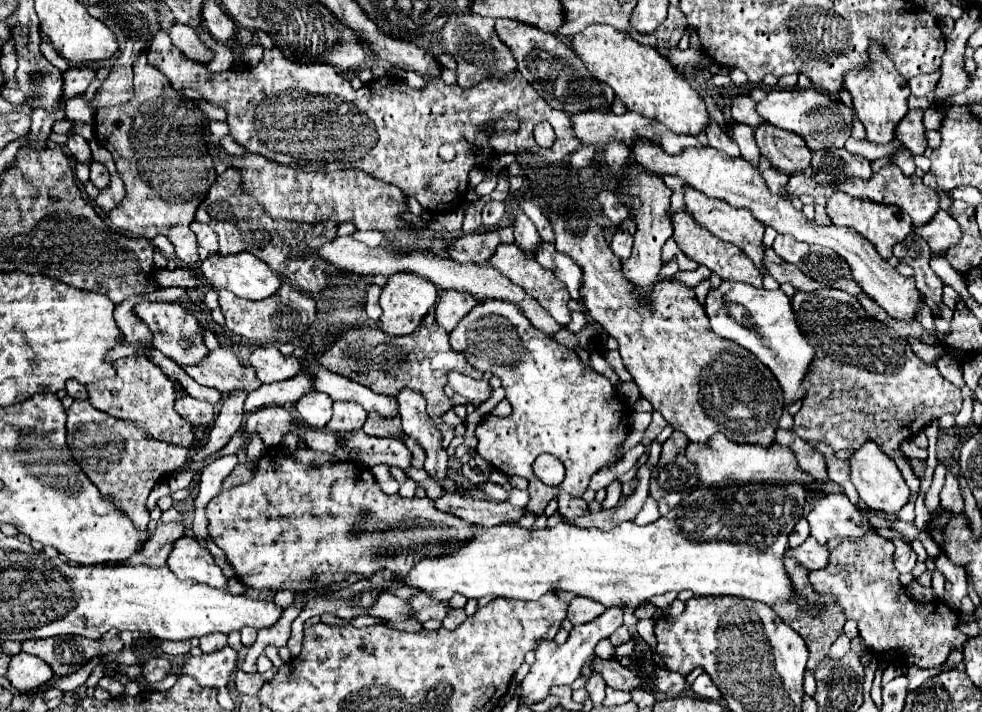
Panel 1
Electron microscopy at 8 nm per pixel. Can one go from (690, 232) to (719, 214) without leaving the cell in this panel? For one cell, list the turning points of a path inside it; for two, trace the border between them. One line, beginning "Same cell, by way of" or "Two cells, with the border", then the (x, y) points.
Two cells, with the border (685, 209), (700, 226), (707, 228), (714, 236), (724, 240), (724, 242), (731, 242), (738, 246), (754, 262), (763, 275)

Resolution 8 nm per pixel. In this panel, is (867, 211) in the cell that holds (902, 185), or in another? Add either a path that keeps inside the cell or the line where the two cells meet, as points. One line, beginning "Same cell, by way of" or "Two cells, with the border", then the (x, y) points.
Two cells, with the border (835, 191), (842, 191), (850, 194), (850, 196), (870, 199), (875, 203), (901, 208), (907, 212), (907, 215), (910, 215), (913, 227)

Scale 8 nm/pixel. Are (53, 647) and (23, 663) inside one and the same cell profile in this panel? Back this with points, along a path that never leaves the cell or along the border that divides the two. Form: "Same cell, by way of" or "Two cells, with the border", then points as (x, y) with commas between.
Two cells, with the border (21, 651), (42, 658), (46, 664), (50, 665), (55, 675)

